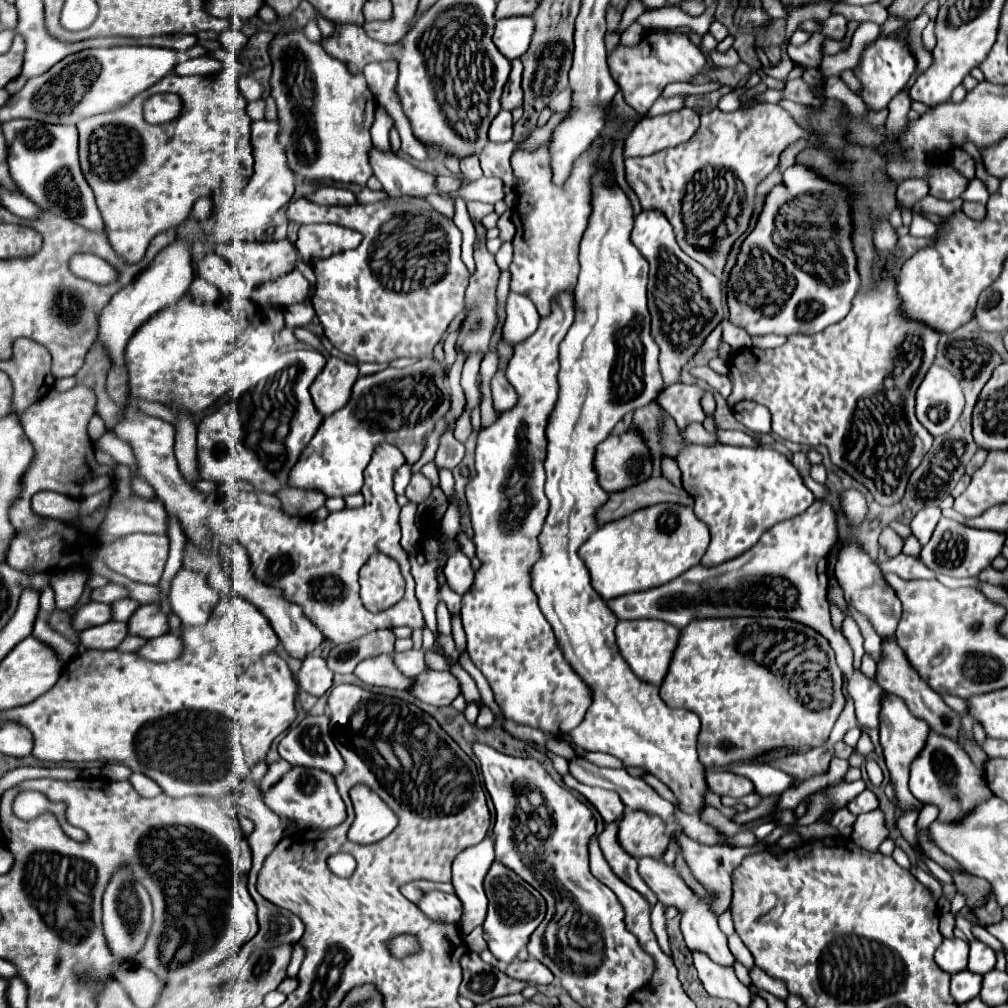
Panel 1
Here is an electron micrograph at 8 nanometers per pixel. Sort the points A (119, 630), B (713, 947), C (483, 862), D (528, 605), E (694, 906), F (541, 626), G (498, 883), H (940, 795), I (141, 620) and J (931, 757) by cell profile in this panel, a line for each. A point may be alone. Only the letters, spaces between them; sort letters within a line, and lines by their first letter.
A
B E
C
D F
G
H J
I

